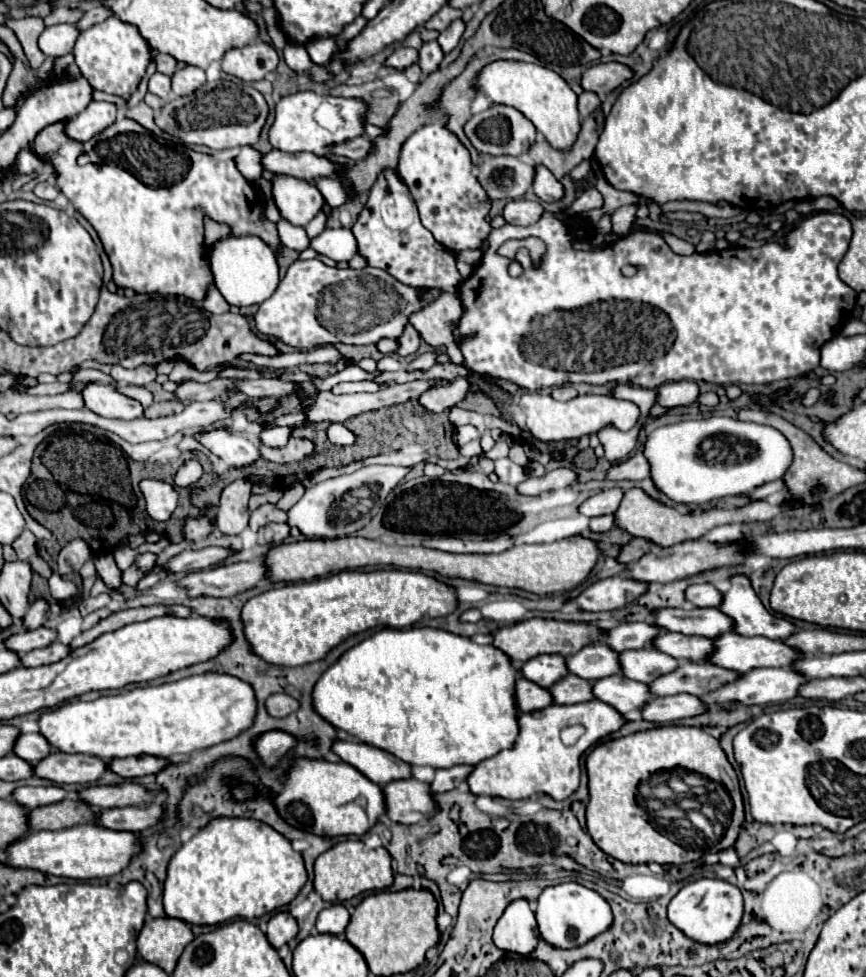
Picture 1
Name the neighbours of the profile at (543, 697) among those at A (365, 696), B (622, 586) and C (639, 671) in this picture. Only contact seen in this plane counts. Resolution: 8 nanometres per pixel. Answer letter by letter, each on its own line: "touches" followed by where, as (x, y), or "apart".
A: touches (515, 694)
B: apart
C: apart

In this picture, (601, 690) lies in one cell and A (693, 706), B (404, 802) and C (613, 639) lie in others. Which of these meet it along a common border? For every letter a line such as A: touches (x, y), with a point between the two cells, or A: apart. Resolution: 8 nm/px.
A: touches (642, 707)
B: apart
C: apart

